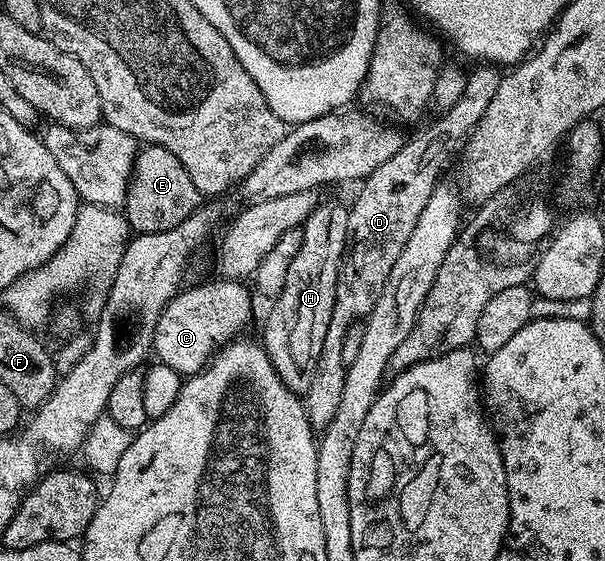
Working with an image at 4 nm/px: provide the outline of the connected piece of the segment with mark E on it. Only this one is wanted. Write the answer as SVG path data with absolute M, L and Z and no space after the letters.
M148 144L136 151L135 168L131 172L125 205L125 215L132 233L173 230L173 226L181 226L181 222L185 222L185 218L189 218L200 203L197 186L193 186L189 174L185 174L185 166L181 166L181 162L177 162L169 150Z

